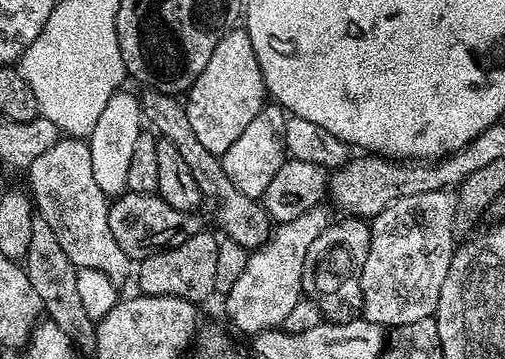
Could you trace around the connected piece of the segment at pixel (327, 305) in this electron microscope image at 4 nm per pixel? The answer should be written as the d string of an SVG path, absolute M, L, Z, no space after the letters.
M342 217L339 221L332 221L308 245L308 254L304 257L304 277L302 278L302 290L305 298L311 299L318 307L323 320L332 323L347 323L362 315L362 274L364 273L364 261L368 257L370 248L370 223L357 217Z

